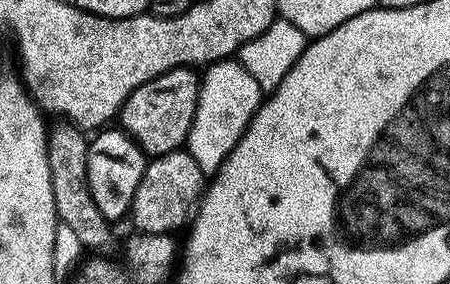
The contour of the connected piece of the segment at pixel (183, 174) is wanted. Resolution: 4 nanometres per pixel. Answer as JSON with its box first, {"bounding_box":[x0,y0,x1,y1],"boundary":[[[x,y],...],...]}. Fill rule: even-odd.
{"bounding_box":[129,148,208,235],"boundary":[[[186,148],[150,159],[141,188],[137,188],[137,196],[131,205],[129,218],[135,221],[134,229],[140,234],[174,235],[175,230],[186,231],[198,211],[199,203],[203,201],[208,185],[208,175],[201,172],[201,164],[193,160]]]}

